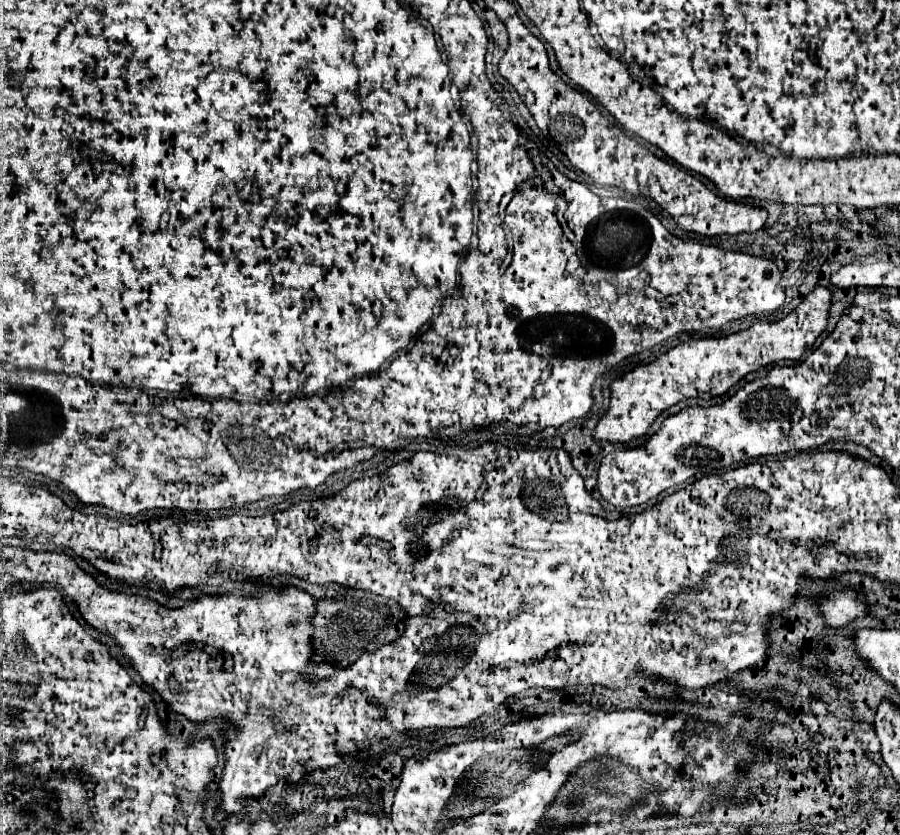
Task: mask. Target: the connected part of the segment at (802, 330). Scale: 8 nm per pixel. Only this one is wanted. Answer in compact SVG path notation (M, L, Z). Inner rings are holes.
M816 287L788 317L780 321L760 321L744 331L720 339L692 339L670 349L666 355L658 357L652 363L636 367L634 371L616 379L610 387L610 409L600 419L594 437L612 443L628 443L630 439L646 435L656 417L684 397L700 397L702 393L712 393L712 397L718 397L724 395L742 377L758 371L764 365L778 363L782 359L798 361L806 351L812 349L816 337L826 329L828 307L830 291L826 287Z

